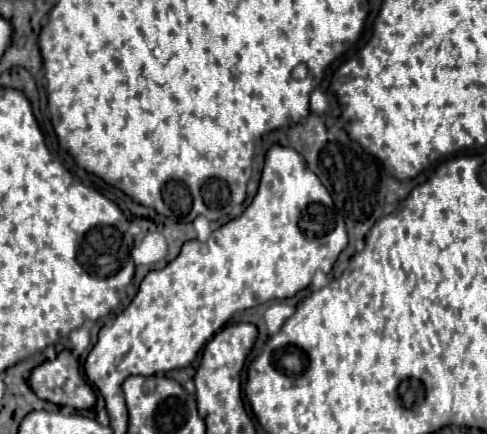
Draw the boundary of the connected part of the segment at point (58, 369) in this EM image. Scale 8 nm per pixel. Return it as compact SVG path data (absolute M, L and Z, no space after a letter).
M62 350L54 360L36 366L28 378L28 386L42 400L58 406L88 410L96 402L92 386L80 376L78 360L70 350Z

